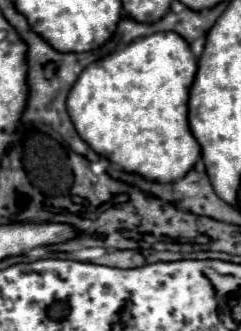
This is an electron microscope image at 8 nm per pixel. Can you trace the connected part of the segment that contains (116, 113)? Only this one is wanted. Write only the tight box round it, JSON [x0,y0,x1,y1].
[68,32,200,184]

